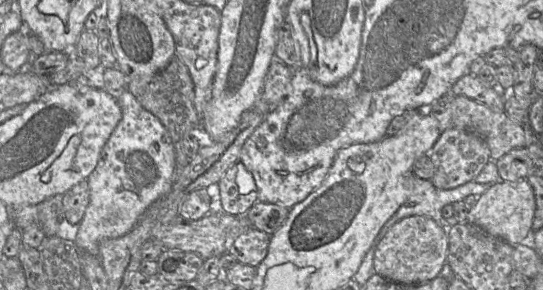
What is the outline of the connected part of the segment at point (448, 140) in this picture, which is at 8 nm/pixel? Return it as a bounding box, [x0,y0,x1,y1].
[428,127,491,189]

